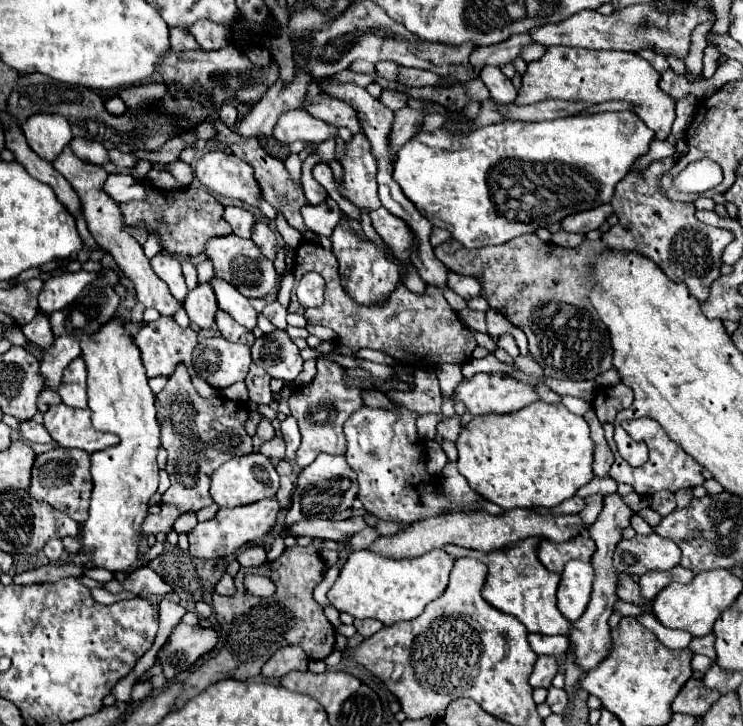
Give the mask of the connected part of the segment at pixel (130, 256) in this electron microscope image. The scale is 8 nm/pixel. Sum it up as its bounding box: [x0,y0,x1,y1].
[54,147,182,317]

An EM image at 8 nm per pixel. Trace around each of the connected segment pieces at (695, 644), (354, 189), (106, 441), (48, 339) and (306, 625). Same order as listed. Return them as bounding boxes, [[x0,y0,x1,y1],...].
[[690,633,716,659],[336,133,380,211],[44,403,118,453],[22,315,54,349],[176,545,336,709]]

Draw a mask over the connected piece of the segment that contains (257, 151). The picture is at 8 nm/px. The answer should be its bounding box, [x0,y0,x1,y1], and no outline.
[216,119,320,243]

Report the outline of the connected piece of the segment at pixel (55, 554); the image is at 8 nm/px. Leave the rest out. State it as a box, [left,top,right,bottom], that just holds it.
[44,539,64,561]

